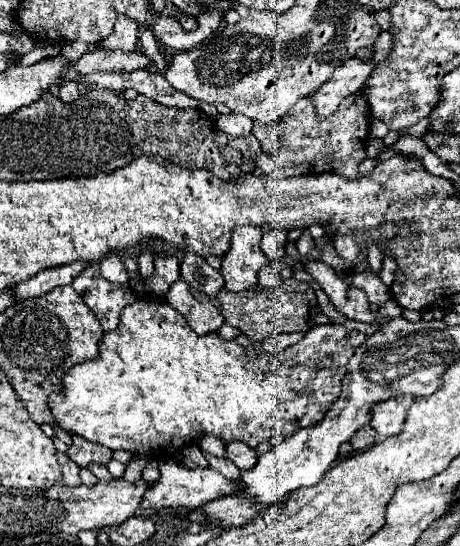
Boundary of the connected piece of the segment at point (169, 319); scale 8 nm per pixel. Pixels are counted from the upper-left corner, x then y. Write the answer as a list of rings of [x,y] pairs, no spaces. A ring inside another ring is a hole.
[[[143,297],[139,299],[135,305],[123,309],[121,313],[121,321],[117,325],[119,329],[109,331],[103,335],[103,339],[99,341],[99,357],[91,359],[91,361],[83,361],[79,365],[75,365],[73,369],[69,369],[63,375],[63,393],[51,393],[47,399],[47,405],[53,413],[53,421],[67,433],[71,435],[81,435],[93,443],[99,443],[103,447],[109,449],[127,449],[131,453],[137,455],[153,455],[161,457],[167,455],[171,451],[181,449],[183,445],[193,443],[195,439],[201,439],[205,435],[217,435],[223,439],[223,443],[231,443],[233,439],[241,439],[251,447],[257,447],[264,439],[271,439],[275,435],[283,435],[283,437],[291,437],[295,435],[299,429],[305,429],[307,425],[321,421],[323,415],[327,413],[327,409],[333,405],[333,401],[339,397],[341,393],[341,381],[347,373],[347,361],[351,359],[351,355],[355,353],[355,349],[367,339],[365,333],[357,331],[357,329],[345,329],[343,325],[317,325],[315,329],[311,329],[311,333],[307,333],[299,343],[287,347],[283,353],[279,355],[271,355],[271,357],[259,357],[259,361],[247,361],[245,349],[241,345],[235,345],[235,341],[225,341],[221,337],[217,337],[215,333],[211,335],[195,335],[191,333],[191,329],[187,329],[187,323],[183,321],[183,317],[179,317],[179,313],[175,313],[163,299],[159,297]]]

